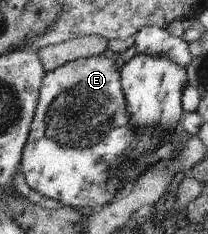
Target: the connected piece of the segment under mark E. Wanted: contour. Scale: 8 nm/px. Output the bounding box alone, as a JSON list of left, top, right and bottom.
[20,54,175,210]

